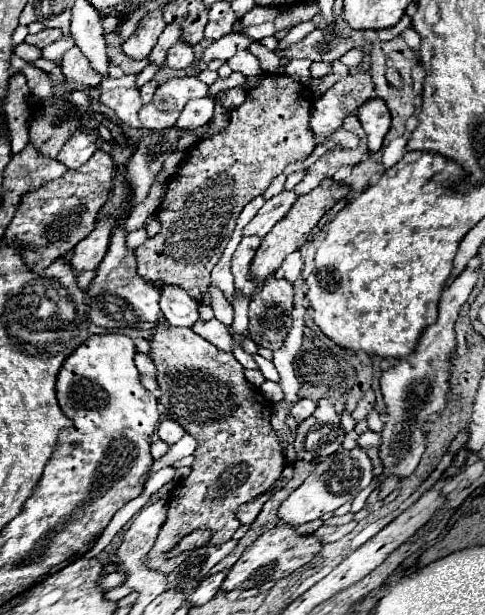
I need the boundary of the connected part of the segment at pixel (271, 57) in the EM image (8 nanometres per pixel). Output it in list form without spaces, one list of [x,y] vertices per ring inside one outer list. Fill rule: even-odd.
[[[253,42],[253,44],[249,46],[249,52],[259,58],[261,68],[263,68],[265,74],[277,74],[277,70],[281,68],[281,56],[277,56],[277,52],[267,50],[267,48],[261,46],[259,42]]]

